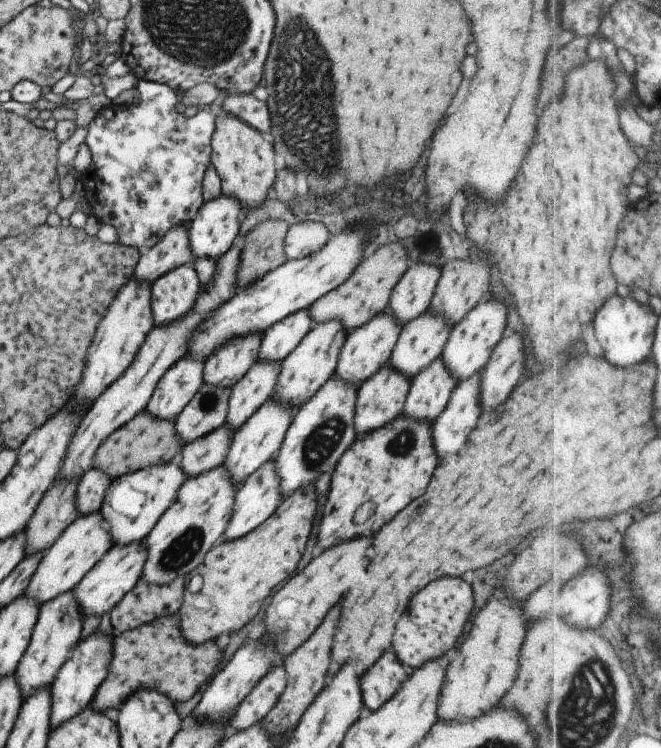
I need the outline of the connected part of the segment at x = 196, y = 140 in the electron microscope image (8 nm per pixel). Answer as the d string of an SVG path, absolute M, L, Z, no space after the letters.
M140 80L137 84L139 103L133 105L117 105L112 103L102 108L90 120L89 129L84 139L85 144L90 150L90 163L79 176L82 188L85 192L85 198L91 208L91 214L101 224L110 224L117 229L117 238L121 244L129 245L135 248L151 248L165 231L168 231L173 225L183 225L190 222L196 215L198 208L203 204L202 200L202 176L206 166L210 163L210 138L214 131L214 117L212 112L206 112L199 108L195 111L187 111L186 113L177 113L175 104L177 103L178 94L170 86L166 84L156 83L153 81Z

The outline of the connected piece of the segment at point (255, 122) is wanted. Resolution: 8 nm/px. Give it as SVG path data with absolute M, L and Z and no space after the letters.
M251 93L229 95L220 112L229 113L261 134L270 132L270 114L266 101L257 100Z

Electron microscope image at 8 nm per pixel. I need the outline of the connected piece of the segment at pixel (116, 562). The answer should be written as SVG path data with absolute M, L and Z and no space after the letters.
M141 541L124 545L113 545L74 586L74 599L84 618L90 615L101 616L111 610L121 597L142 576L143 565L146 561L146 548Z

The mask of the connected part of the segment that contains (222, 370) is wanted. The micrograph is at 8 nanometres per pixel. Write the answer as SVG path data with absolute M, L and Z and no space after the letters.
M264 332L225 341L204 362L204 383L232 387L258 360Z

